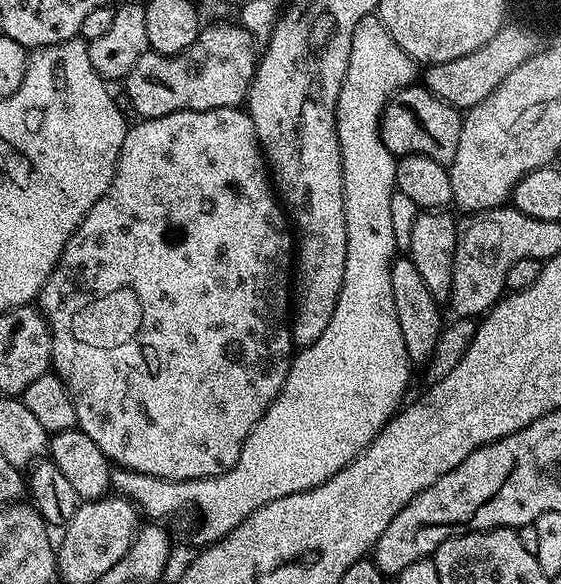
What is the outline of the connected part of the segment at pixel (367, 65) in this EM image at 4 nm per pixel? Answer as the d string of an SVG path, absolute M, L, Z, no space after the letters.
M368 16L361 20L361 24L357 24L357 28L353 32L353 48L349 52L349 68L345 72L345 80L341 84L341 92L335 105L335 127L337 128L337 140L341 148L341 164L343 165L343 211L345 212L347 247L345 248L345 280L339 284L337 308L333 308L333 320L329 320L329 325L325 327L325 332L321 332L321 336L317 336L314 344L302 347L292 357L291 367L285 376L285 384L283 385L282 392L271 401L269 408L261 416L261 420L257 420L257 424L249 432L249 436L241 448L241 456L232 470L226 470L223 474L218 474L216 478L194 478L193 480L185 480L184 482L171 482L168 478L162 478L161 476L149 476L148 474L122 468L112 469L111 490L116 495L125 497L130 502L134 502L146 517L147 514L151 517L148 519L163 520L159 518L179 517L185 525L191 526L191 530L195 533L195 538L199 541L199 544L220 542L229 532L233 532L233 528L237 528L237 524L241 524L253 512L257 512L257 508L261 508L281 496L293 496L297 492L311 490L315 486L320 486L325 480L329 480L329 476L341 472L341 468L348 466L383 431L384 426L387 425L387 421L395 417L397 411L400 409L401 403L404 401L403 393L407 390L407 381L411 378L413 363L411 357L405 352L405 336L401 332L401 324L397 324L397 308L393 304L393 288L389 285L391 263L397 257L392 209L390 207L390 202L395 199L396 193L395 164L397 158L396 155L389 152L389 148L385 148L385 144L381 140L381 136L379 135L379 117L383 115L385 104L400 88L412 85L416 81L417 70L415 74L415 69L417 69L415 59L404 52L401 44L397 44L397 40L393 40L393 36L389 36L389 32L384 28L383 21L379 17Z

